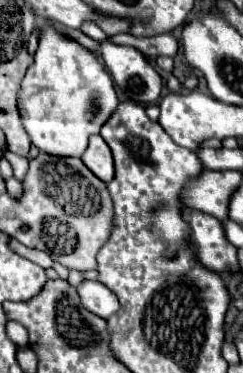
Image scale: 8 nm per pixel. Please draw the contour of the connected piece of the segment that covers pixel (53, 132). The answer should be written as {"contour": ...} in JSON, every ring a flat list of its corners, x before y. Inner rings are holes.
{"contour":[[52,24,38,28,34,64,28,68,18,94,22,124,34,146,48,154,80,158,88,146,88,136,100,132,118,104,108,70,88,48,58,32]]}

